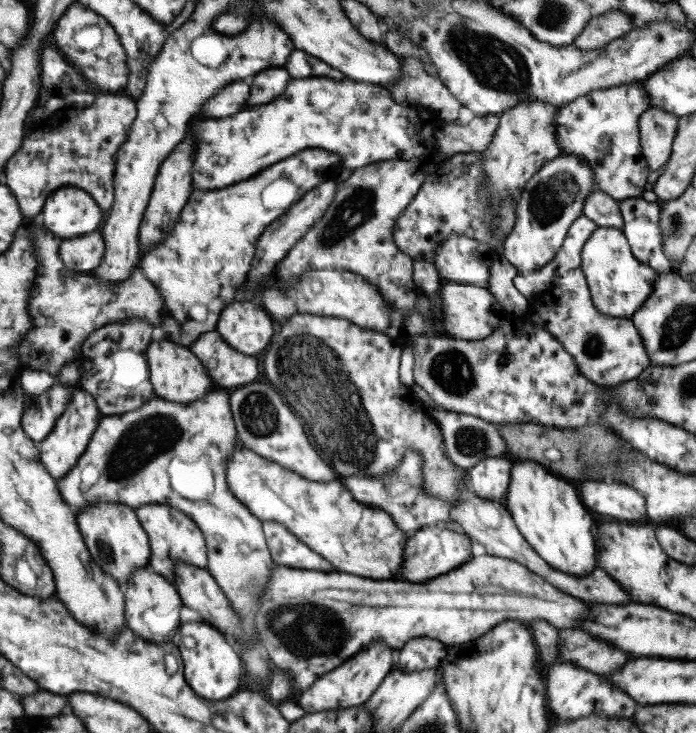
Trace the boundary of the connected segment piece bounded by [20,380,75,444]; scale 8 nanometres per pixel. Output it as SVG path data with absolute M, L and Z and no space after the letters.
M55 380L43 394L25 395L20 426L27 438L38 444L52 431L74 387Z

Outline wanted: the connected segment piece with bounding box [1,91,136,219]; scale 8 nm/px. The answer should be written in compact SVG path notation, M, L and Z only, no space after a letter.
M125 91L107 92L104 95L95 96L95 100L88 107L63 106L45 119L40 118L34 122L35 130L25 134L19 150L5 162L1 174L1 182L13 193L23 218L37 216L41 212L45 199L60 186L73 186L84 190L101 210L107 210L113 200L116 152L129 132L135 115L136 101L131 95Z

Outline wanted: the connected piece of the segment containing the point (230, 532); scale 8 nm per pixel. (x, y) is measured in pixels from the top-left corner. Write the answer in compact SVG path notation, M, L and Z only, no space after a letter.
M217 386L190 404L177 404L152 396L135 410L117 416L102 416L86 450L77 458L75 464L56 480L56 485L61 498L74 512L86 504L96 502L120 502L131 509L147 504L161 504L170 506L190 518L203 534L207 550L205 569L215 579L231 608L240 618L244 640L238 640L239 647L235 647L236 652L251 676L255 676L257 680L267 680L275 669L268 660L265 649L259 644L254 628L254 614L274 564L266 547L262 522L233 496L225 480L228 458L233 454L237 442L228 394L221 392Z

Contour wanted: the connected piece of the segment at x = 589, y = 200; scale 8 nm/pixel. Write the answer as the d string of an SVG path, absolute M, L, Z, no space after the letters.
M597 190L587 192L582 204L582 215L594 222L597 227L620 229L623 225L618 201Z

